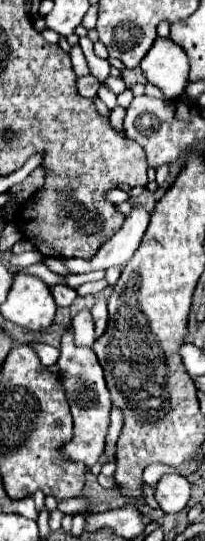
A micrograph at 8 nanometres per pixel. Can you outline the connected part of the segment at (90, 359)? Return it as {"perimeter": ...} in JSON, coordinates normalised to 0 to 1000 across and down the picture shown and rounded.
{"perimeter":[[[337,601],[298,623],[298,656],[278,664],[288,678],[288,704],[317,719],[327,741],[346,749],[346,767],[356,767],[356,811],[298,823],[298,841],[337,852],[395,852],[424,863],[454,863],[512,826],[512,804],[532,793],[532,760],[541,760],[541,734],[512,712],[502,682],[483,675],[483,664],[444,641],[385,641],[356,630],[356,604]]]}

